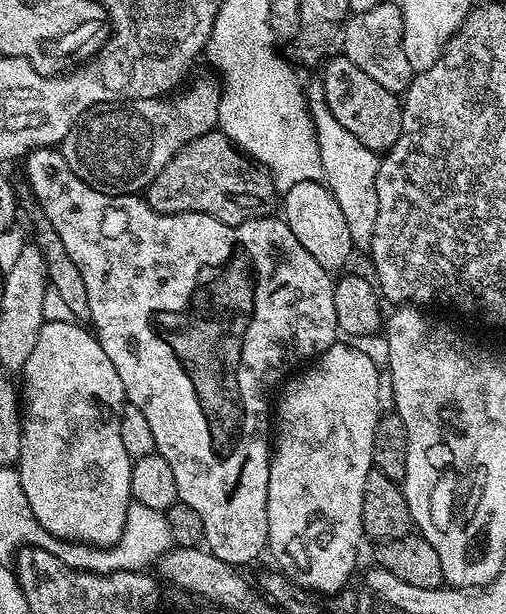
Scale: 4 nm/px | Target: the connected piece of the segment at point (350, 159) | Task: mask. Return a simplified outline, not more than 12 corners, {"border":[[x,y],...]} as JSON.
{"border":[[309,89],[322,180],[356,250],[377,227],[380,154]]}

